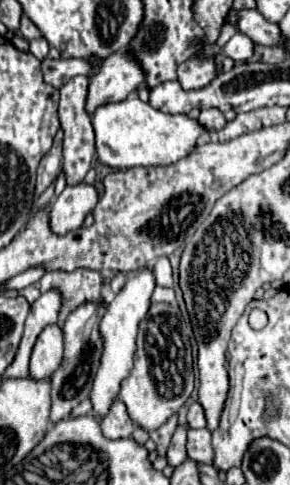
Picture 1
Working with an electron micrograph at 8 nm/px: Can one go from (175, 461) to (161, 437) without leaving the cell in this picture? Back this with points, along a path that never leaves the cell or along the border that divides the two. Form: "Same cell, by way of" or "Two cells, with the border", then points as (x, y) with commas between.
Two cells, with the border (166, 456), (174, 432), (176, 431), (178, 425)

